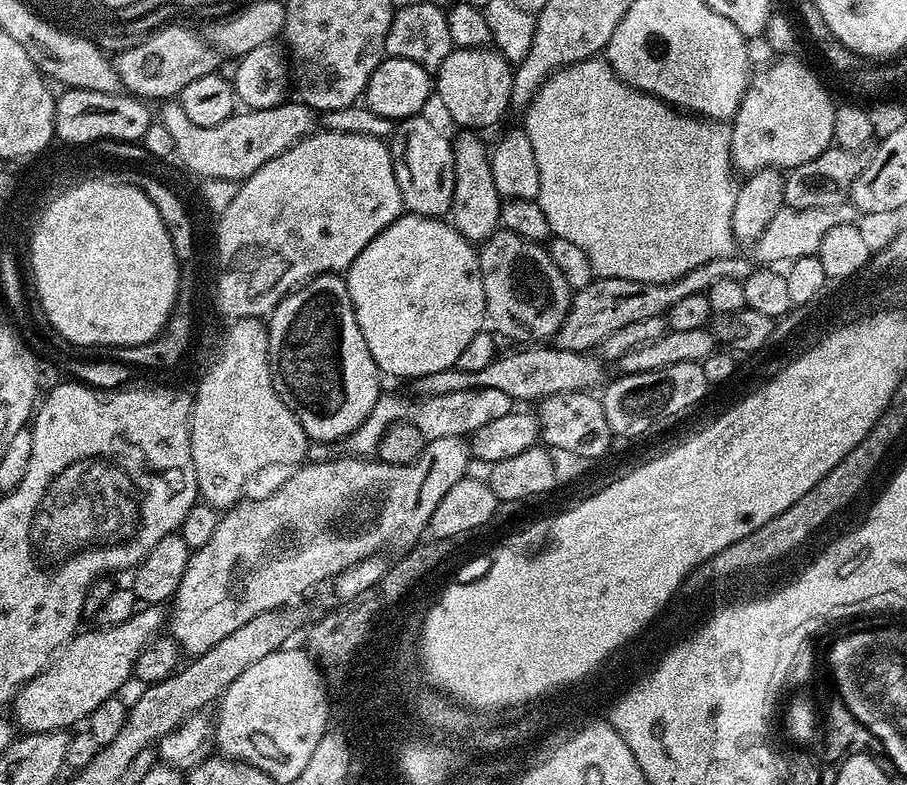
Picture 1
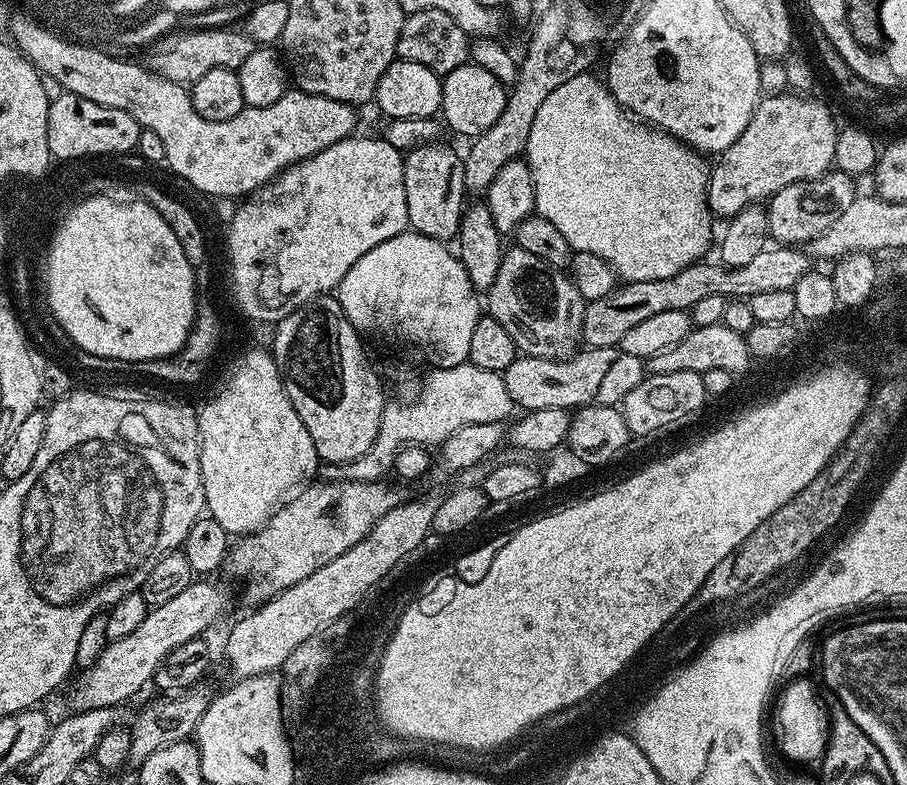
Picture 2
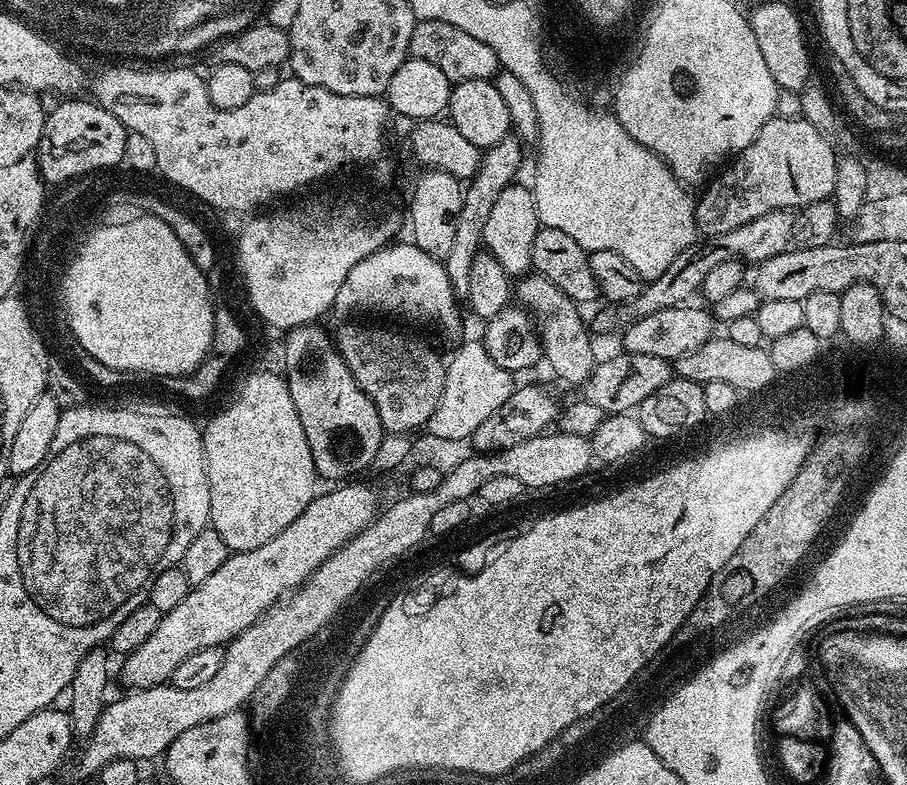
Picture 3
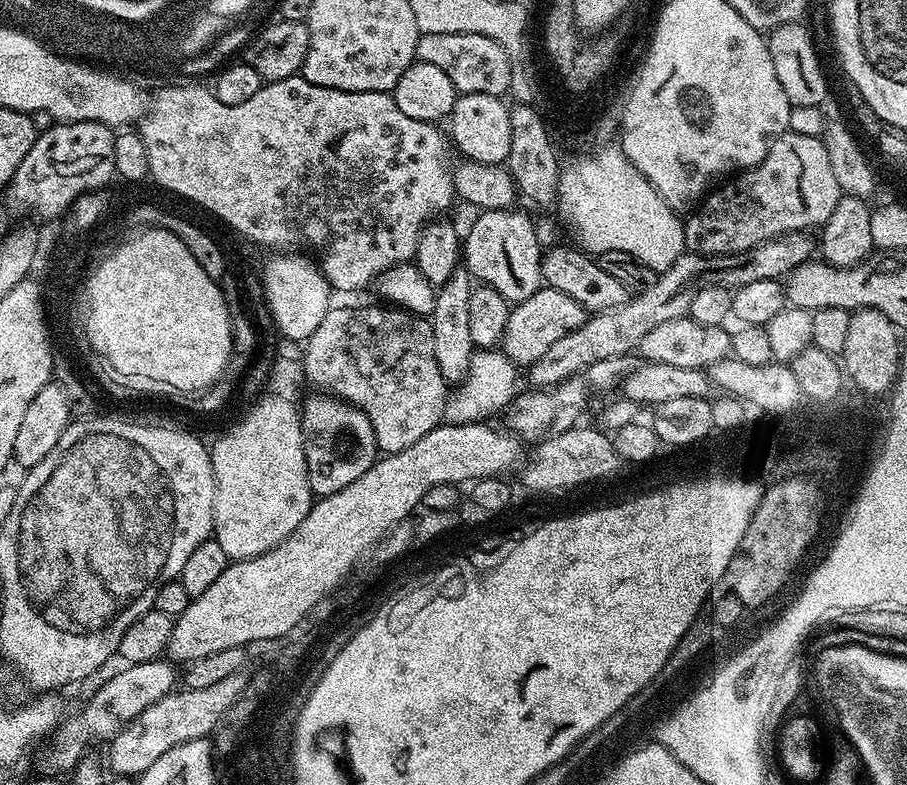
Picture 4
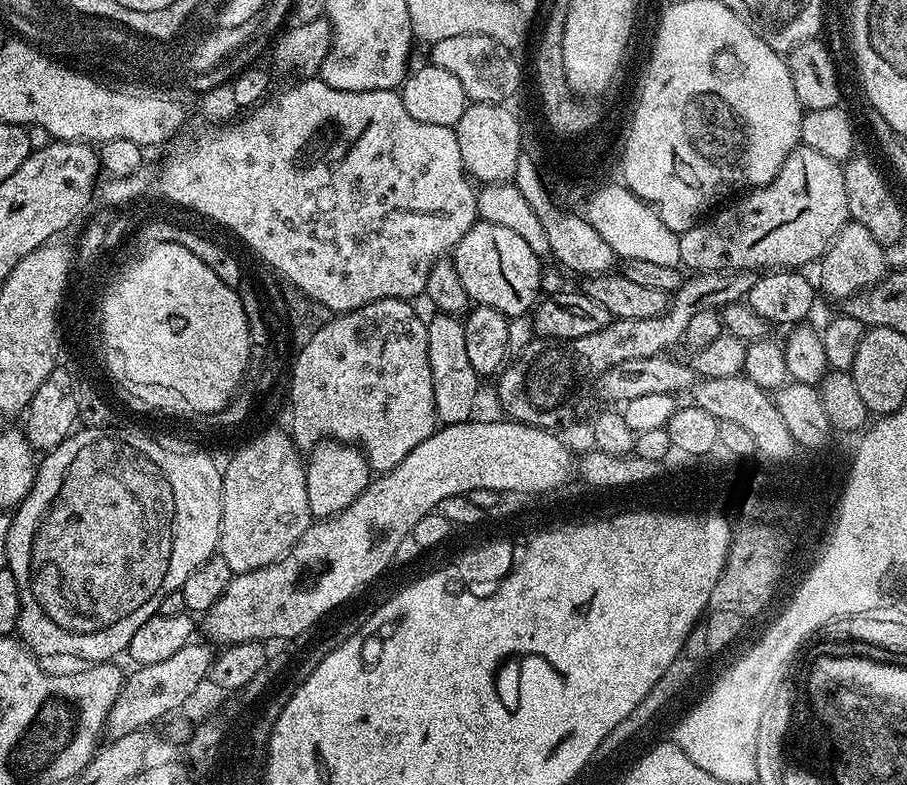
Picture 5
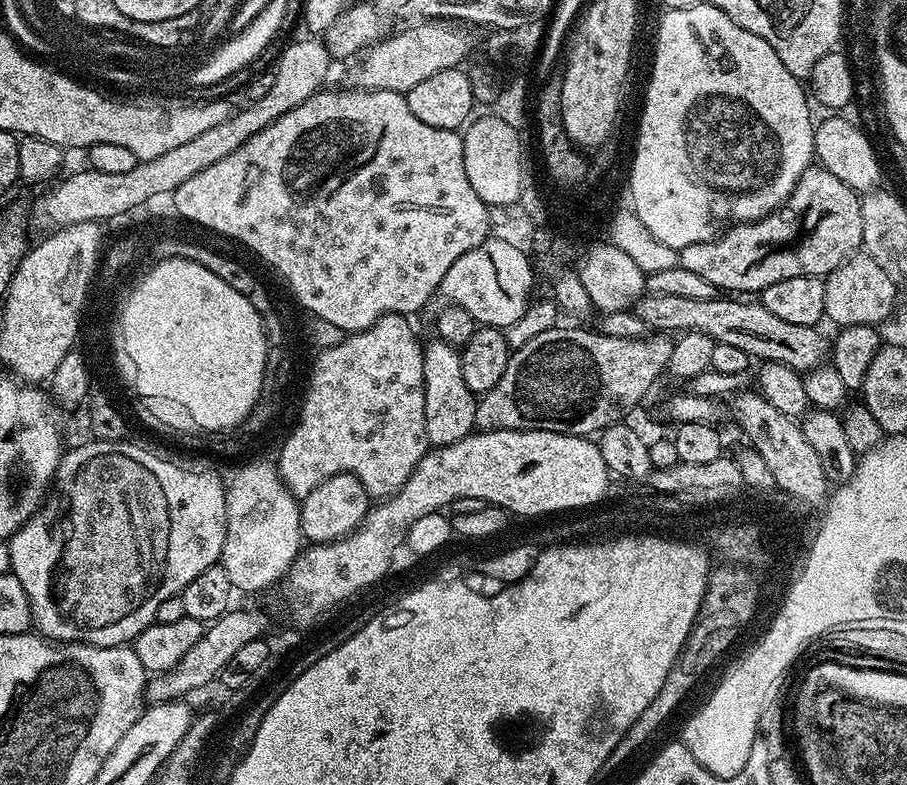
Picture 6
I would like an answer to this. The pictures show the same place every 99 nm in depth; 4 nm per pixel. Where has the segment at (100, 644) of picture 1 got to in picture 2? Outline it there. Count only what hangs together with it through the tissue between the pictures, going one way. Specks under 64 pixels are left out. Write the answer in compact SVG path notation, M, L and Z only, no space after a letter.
M208 578L197 579L182 594L170 602L149 607L146 618L126 638L109 640L100 657L75 677L76 689L72 692L72 708L88 712L91 708L116 708L123 700L136 696L147 684L153 683L158 666L182 642L201 639L204 631L228 608L228 596Z

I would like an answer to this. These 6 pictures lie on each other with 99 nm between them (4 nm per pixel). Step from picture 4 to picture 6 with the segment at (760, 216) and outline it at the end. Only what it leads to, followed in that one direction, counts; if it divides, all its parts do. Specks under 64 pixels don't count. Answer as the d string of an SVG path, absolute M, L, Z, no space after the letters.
M813 166L804 171L802 178L798 178L786 203L769 216L750 224L731 225L715 240L694 242L694 246L679 249L679 267L706 278L710 286L724 294L759 294L766 290L766 286L774 286L774 282L782 282L786 278L826 277L863 245L860 201L858 193L846 186L846 182L834 178L830 170Z

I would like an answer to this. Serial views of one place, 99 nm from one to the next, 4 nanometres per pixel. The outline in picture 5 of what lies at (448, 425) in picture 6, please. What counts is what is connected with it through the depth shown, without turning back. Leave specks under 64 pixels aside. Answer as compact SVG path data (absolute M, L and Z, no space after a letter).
M436 314L427 321L427 345L430 350L430 379L434 382L434 410L441 425L461 424L473 419L476 408L476 395L480 392L480 377L470 366L466 354L466 334L464 325L457 317Z

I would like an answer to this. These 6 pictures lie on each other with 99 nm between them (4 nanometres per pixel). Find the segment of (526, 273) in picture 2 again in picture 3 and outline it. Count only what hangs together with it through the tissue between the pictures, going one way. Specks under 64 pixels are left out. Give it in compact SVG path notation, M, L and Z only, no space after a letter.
M525 274L515 281L514 300L519 307L534 317L536 335L540 337L541 355L553 372L568 384L585 385L595 365L592 340L588 337L588 328L584 325L581 305L572 300L550 278Z

